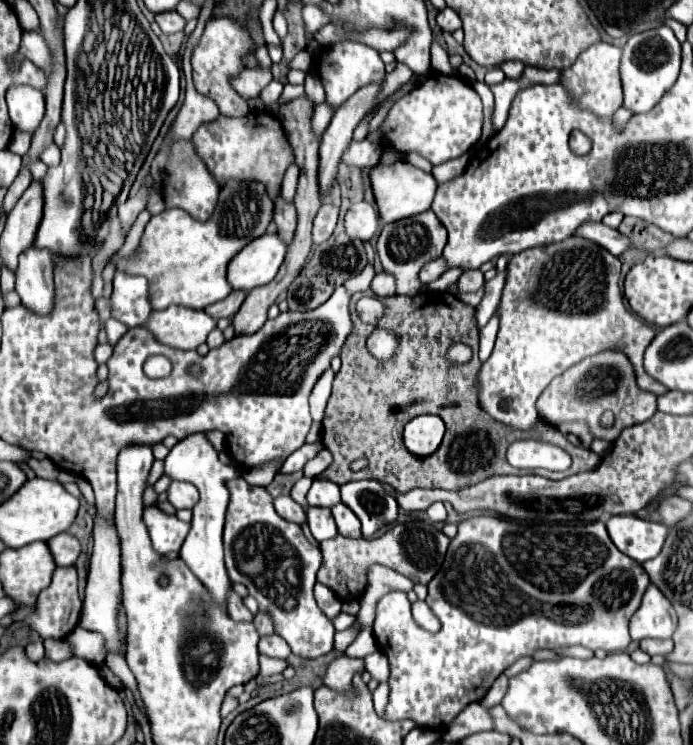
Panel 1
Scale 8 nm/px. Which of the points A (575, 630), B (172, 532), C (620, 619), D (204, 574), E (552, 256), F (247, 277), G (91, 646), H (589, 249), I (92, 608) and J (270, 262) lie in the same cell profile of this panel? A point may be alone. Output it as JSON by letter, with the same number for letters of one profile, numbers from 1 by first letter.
{"A":1,"B":2,"C":1,"D":3,"E":4,"F":5,"G":6,"H":4,"I":7,"J":5}

